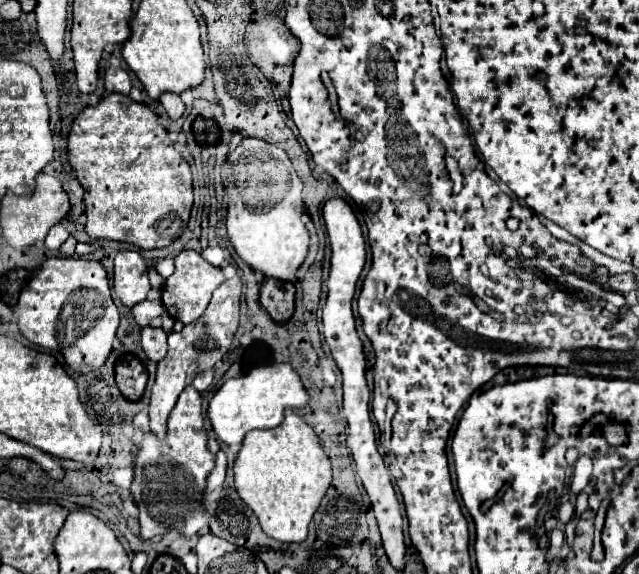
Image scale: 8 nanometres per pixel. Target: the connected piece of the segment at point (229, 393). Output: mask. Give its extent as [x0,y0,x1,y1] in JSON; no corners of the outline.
[208,364,308,444]

